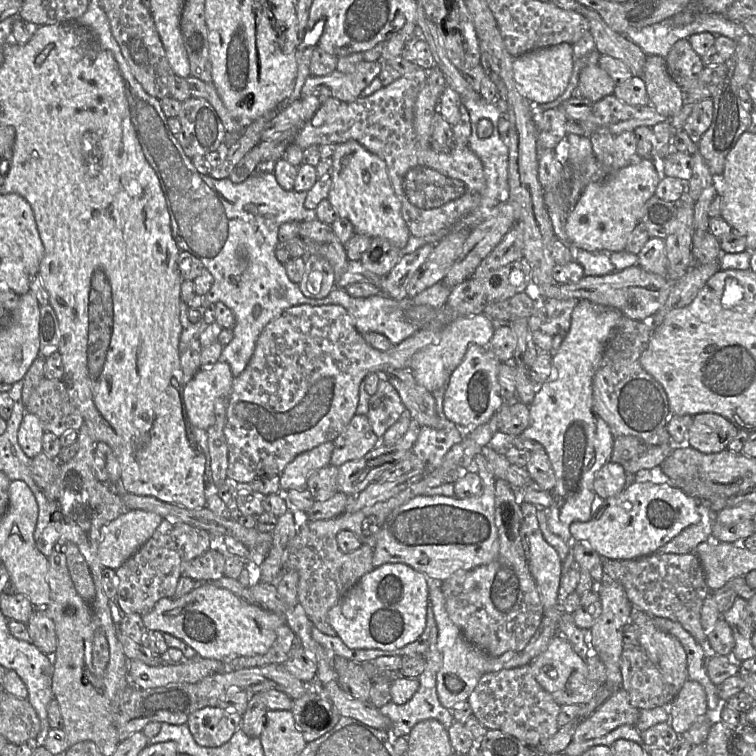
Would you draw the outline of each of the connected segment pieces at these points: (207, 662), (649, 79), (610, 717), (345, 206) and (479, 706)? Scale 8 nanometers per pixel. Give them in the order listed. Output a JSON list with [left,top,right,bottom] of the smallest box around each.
[[128,655,223,689],[641,55,684,119],[572,688,640,741],[328,140,410,250],[468,664,561,749]]

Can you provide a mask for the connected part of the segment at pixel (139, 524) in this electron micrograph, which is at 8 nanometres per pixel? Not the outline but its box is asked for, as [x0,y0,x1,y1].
[98,509,162,570]

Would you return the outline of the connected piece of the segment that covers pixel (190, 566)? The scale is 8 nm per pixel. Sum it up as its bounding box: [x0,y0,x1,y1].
[181,549,225,582]

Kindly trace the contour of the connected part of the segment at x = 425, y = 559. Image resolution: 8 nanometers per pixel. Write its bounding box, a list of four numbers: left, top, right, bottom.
[372,454,499,581]

